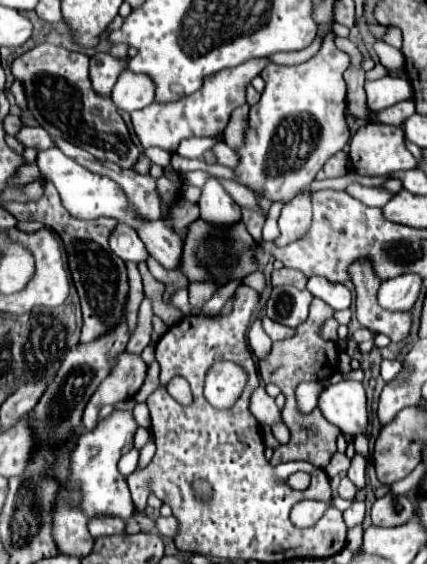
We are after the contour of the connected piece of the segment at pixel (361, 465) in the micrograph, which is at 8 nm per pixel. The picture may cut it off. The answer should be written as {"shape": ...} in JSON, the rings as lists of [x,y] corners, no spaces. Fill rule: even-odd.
{"shape":[[[355,452],[355,456],[351,458],[351,468],[349,468],[347,476],[349,476],[351,482],[357,484],[359,488],[365,486],[365,458],[363,458],[359,452]]]}

